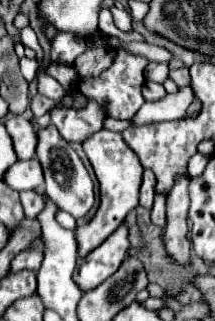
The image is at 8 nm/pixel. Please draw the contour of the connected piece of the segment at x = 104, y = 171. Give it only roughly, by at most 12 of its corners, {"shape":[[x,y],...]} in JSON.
{"shape":[[101,129],[83,149],[101,205],[77,227],[91,253],[139,205],[143,167],[121,133]]}

